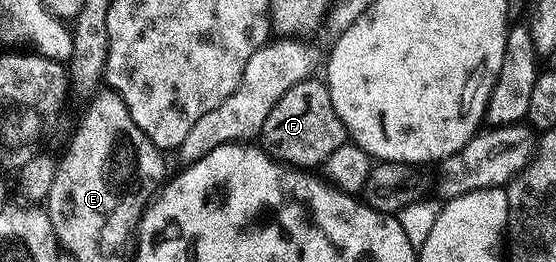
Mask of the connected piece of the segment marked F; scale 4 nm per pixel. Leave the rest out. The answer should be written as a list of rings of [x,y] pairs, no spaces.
[[[318,77],[292,85],[292,89],[272,105],[272,113],[268,113],[268,121],[264,121],[260,136],[260,146],[266,154],[280,163],[303,169],[321,168],[327,157],[347,141],[344,121],[340,121],[336,109],[332,109],[332,97],[325,82]]]

